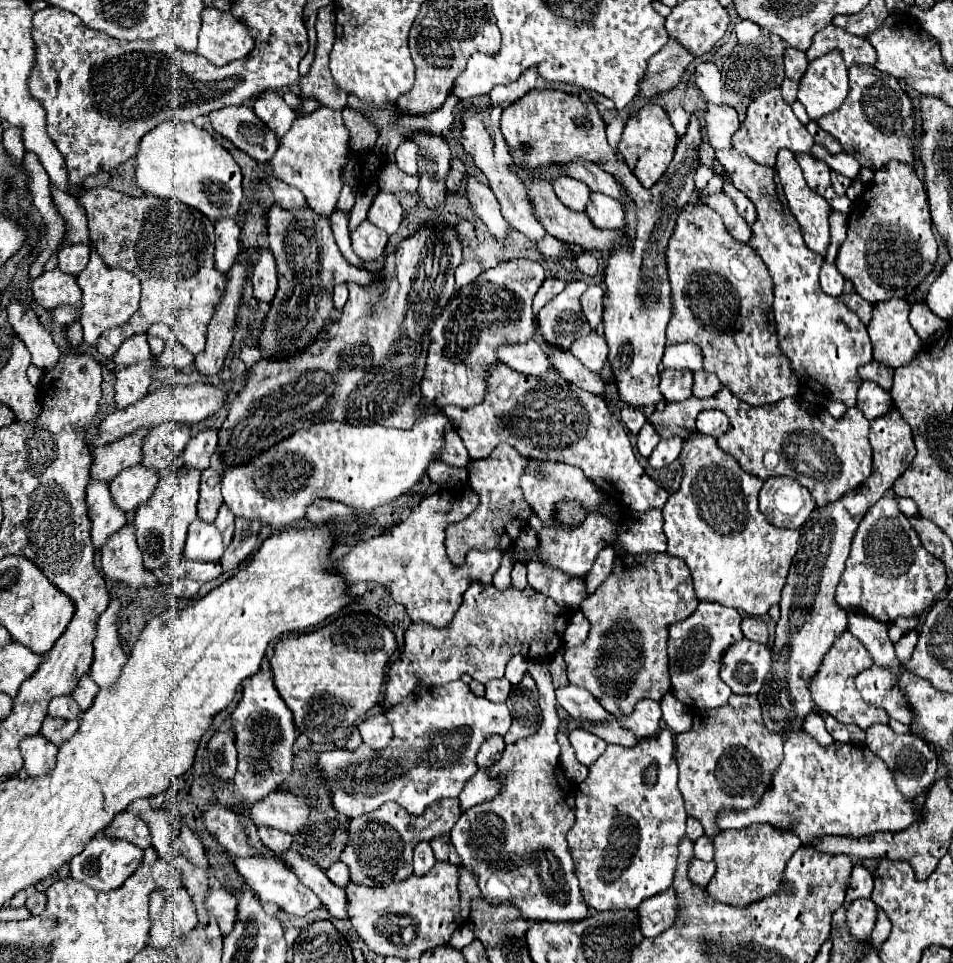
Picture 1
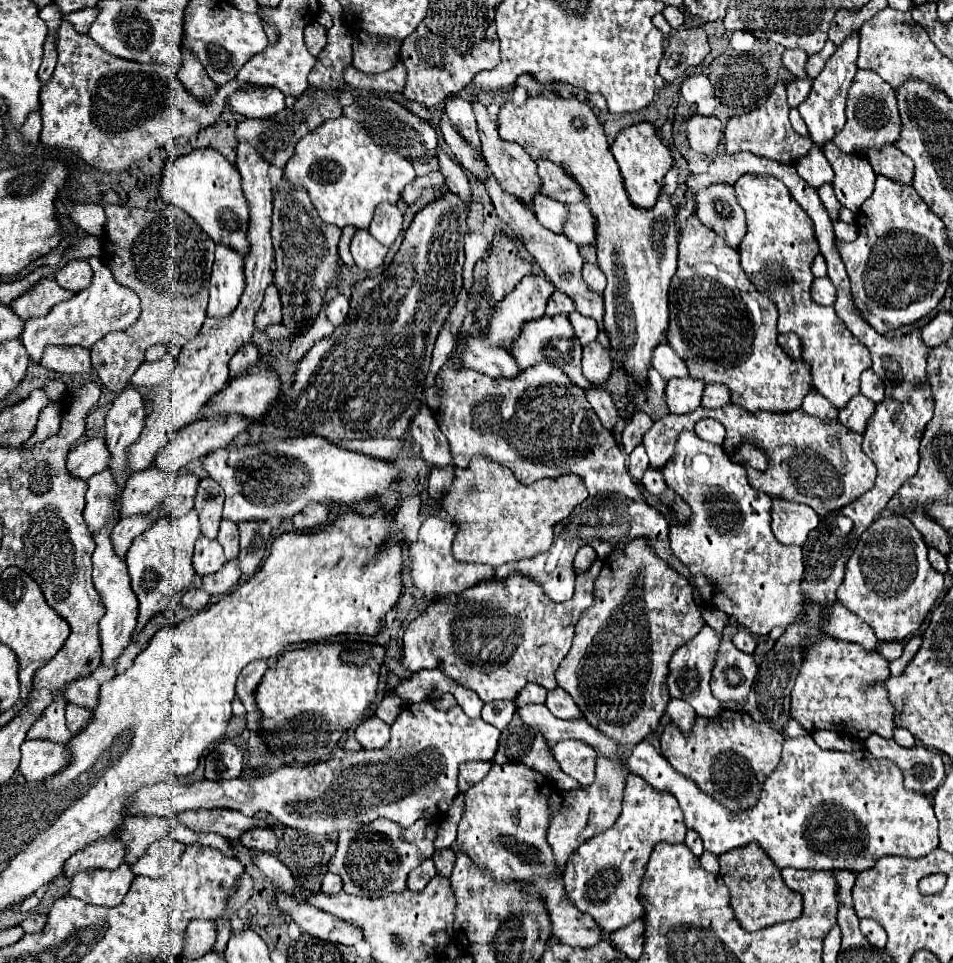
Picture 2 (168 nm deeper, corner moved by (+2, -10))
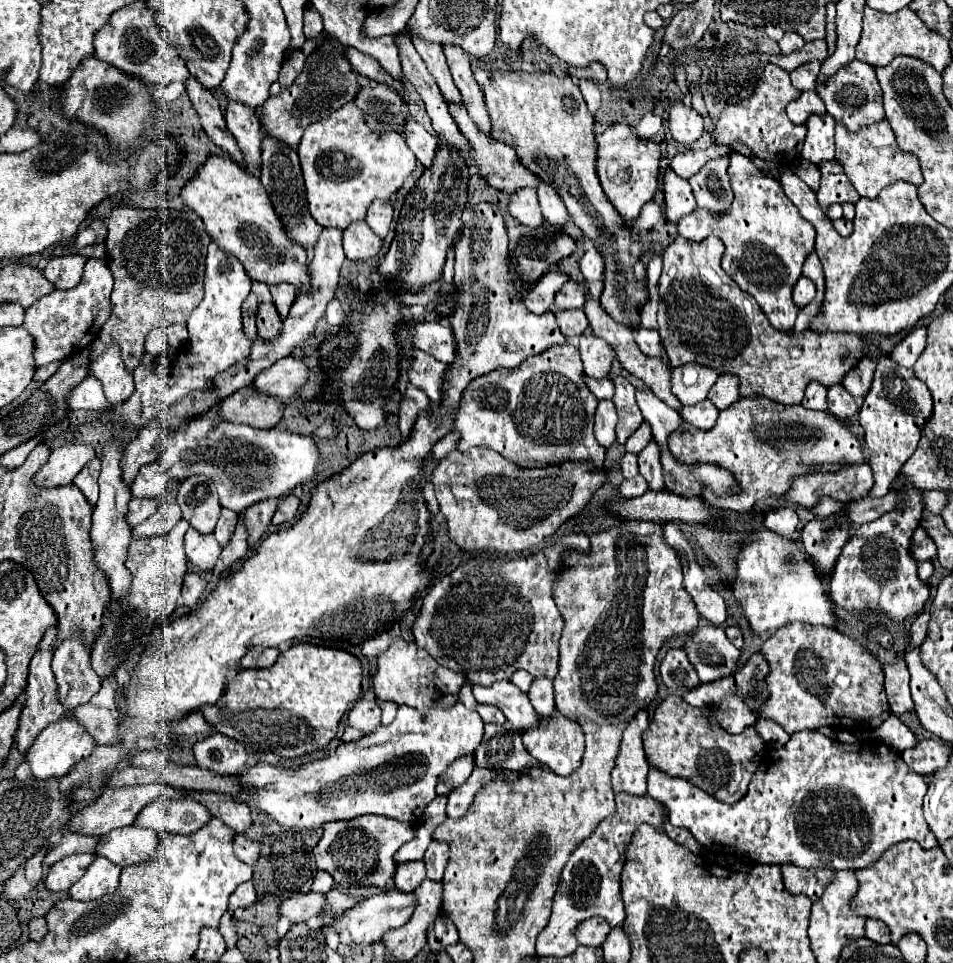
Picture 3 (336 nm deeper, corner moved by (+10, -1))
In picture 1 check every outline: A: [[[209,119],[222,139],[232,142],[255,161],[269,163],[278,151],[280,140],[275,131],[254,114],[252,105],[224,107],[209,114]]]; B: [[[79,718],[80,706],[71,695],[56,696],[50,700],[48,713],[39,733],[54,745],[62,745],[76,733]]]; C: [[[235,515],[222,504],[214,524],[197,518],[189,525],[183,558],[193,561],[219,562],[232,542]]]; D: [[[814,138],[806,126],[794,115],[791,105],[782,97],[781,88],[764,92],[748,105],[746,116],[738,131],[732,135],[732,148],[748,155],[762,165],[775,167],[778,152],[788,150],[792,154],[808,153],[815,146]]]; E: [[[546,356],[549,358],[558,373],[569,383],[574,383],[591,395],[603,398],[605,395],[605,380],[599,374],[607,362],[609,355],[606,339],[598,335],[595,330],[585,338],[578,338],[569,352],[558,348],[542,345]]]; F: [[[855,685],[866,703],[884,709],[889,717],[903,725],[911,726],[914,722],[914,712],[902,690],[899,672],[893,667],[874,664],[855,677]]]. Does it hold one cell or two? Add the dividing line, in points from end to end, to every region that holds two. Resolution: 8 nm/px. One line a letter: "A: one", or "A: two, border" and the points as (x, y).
A: one
B: two, border (47, 716), (59, 716), (61, 718), (78, 720)
C: two, border (212, 524), (216, 527), (223, 542), (227, 545)
D: one
E: two, border (569, 352), (589, 370), (598, 373)
F: one

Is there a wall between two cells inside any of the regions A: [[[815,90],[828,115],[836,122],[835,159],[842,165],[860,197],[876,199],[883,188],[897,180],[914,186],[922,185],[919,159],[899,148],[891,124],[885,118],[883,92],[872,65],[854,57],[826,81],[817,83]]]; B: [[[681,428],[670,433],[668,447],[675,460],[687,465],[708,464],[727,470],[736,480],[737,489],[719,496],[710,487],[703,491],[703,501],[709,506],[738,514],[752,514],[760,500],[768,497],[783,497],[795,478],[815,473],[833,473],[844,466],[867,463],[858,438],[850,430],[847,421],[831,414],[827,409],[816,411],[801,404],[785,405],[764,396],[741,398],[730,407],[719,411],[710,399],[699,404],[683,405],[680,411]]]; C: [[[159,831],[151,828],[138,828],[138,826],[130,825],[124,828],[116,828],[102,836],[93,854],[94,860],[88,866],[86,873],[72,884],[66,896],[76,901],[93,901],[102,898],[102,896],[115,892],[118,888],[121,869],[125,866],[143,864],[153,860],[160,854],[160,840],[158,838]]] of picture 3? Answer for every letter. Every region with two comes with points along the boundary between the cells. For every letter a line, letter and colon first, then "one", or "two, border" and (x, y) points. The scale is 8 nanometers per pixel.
A: two, border (884, 118), (854, 130), (836, 123)
B: two, border (719, 411), (714, 425), (708, 429), (701, 429), (693, 426), (686, 420), (683, 421)
C: two, border (95, 856), (102, 855), (121, 868)

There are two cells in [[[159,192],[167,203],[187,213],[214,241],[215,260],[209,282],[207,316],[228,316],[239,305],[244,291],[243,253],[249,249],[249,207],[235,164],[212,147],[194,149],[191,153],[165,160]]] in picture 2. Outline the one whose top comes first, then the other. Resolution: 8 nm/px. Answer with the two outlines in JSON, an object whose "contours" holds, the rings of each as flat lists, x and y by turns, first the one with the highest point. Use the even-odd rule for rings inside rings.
{"contours":[[[212,147,197,148,191,153,165,160,159,192,167,203,175,205,177,209,187,213,212,238,215,244,228,245,241,254,248,251,249,207,241,188,241,176,236,170,235,164,228,162,220,151,216,151]],[[215,244,207,316,214,318,228,316,239,305,245,286,243,265,243,254,228,245]]]}

